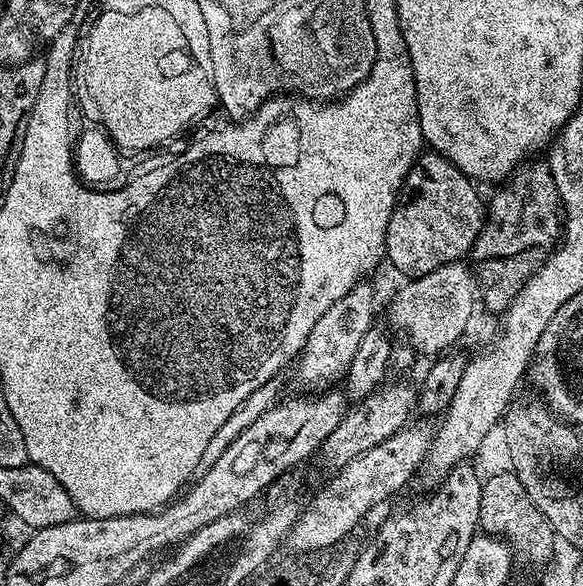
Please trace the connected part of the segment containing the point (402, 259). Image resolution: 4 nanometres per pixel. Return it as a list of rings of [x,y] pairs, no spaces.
[[[427,150],[417,157],[389,218],[386,263],[404,272],[404,277],[414,278],[462,261],[477,242],[485,219],[485,200],[474,187],[478,188],[441,153]]]

